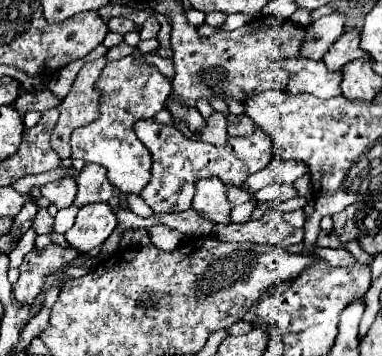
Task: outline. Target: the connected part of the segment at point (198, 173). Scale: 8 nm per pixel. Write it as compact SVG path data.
M140 119L134 125L134 133L148 147L152 155L152 179L144 187L140 197L152 207L154 213L180 213L190 209L192 197L196 191L194 185L196 181L206 177L218 177L224 185L242 189L248 175L264 169L274 157L270 137L260 127L256 127L254 133L248 137L228 135L226 145L222 147L186 137L174 125L164 125L164 123L158 123L156 119Z

